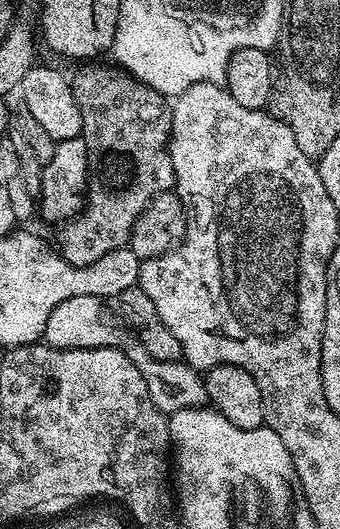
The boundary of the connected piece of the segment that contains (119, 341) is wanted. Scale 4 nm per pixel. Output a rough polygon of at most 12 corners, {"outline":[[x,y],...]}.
{"outline":[[72,296],[43,329],[58,350],[129,356],[165,415],[203,406],[200,371],[153,360],[104,301]]}

